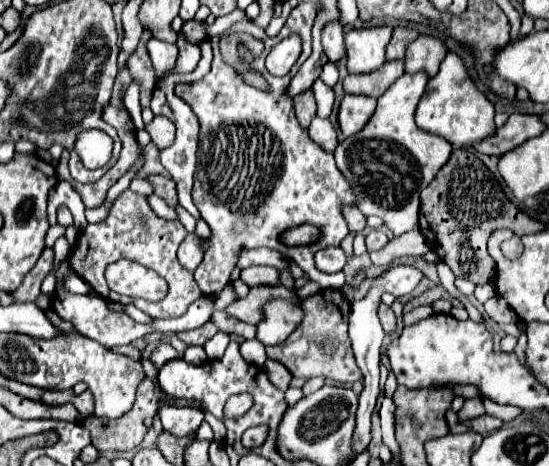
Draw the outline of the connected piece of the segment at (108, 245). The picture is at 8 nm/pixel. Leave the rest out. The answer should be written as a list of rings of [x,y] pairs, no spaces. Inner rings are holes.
[[[126,189],[112,203],[108,217],[104,221],[88,223],[86,229],[80,231],[68,261],[70,261],[72,271],[78,277],[82,277],[98,295],[102,295],[104,299],[110,299],[110,301],[118,301],[118,303],[120,303],[120,295],[112,293],[104,279],[106,265],[114,263],[118,259],[132,259],[136,263],[142,263],[144,267],[156,271],[160,277],[164,277],[168,281],[168,287],[170,287],[168,295],[160,303],[146,303],[146,301],[138,301],[138,299],[124,299],[124,303],[136,305],[140,311],[144,311],[146,315],[150,315],[154,319],[180,317],[202,295],[192,271],[184,269],[176,257],[176,251],[186,235],[188,235],[188,231],[184,229],[184,225],[180,221],[160,219],[152,211],[152,207],[148,205],[148,199],[144,195],[138,195],[130,189]]]

